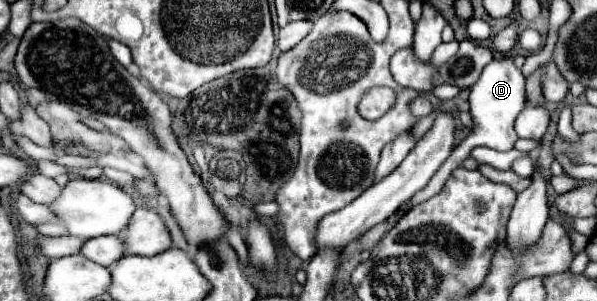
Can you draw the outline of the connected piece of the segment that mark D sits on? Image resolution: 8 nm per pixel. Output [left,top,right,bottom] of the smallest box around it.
[405,58,527,208]

